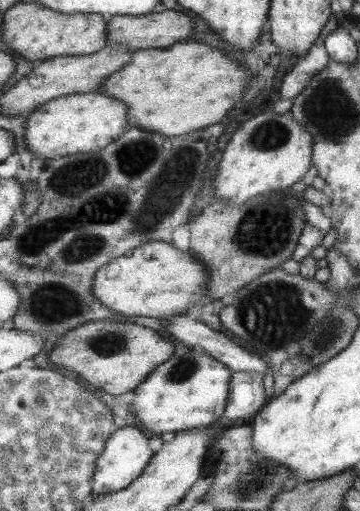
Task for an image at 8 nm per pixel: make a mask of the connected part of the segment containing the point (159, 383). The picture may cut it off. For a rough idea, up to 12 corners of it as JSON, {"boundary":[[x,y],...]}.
{"boundary":[[173,353],[132,392],[148,436],[216,423],[232,371]]}

